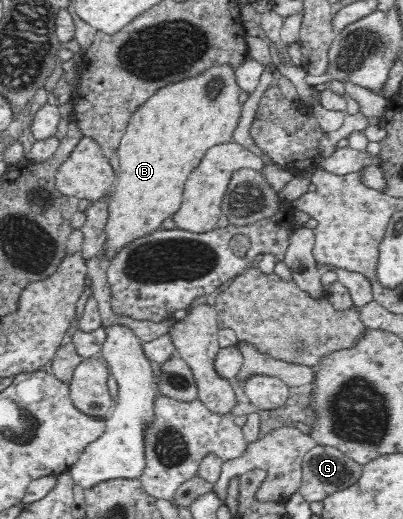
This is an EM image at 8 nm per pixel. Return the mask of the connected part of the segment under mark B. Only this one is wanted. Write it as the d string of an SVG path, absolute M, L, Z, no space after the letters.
M229 65L215 66L210 70L207 70L203 75L197 78L187 78L184 82L179 84L173 84L173 86L167 86L167 88L161 88L161 92L157 92L154 96L151 96L145 104L135 111L135 114L131 116L129 125L127 126L125 135L121 138L118 152L118 159L120 162L119 176L115 178L113 189L108 198L108 219L106 220L104 231L106 234L105 241L105 262L111 263L116 258L119 252L123 251L125 247L133 243L133 240L143 238L143 236L149 236L154 232L160 231L163 226L163 220L165 218L171 218L175 215L182 206L183 192L185 190L185 184L189 178L189 175L199 166L205 151L211 148L213 145L227 143L232 141L232 137L236 127L240 124L242 106L240 105L241 89L237 83L235 83L235 71L229 68Z

